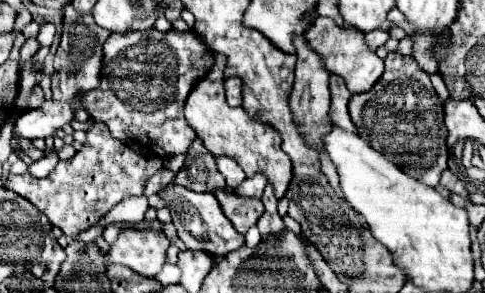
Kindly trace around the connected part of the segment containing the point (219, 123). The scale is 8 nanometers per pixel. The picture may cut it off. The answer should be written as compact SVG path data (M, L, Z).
M215 55L215 67L211 69L211 73L205 79L201 79L193 87L193 91L185 103L185 119L197 131L197 135L203 139L203 145L207 147L207 151L211 155L215 155L215 157L227 155L227 157L235 159L243 167L247 177L251 177L255 173L267 175L269 183L273 185L275 197L283 199L283 195L287 193L287 183L291 183L293 167L291 167L291 159L281 149L281 137L271 125L251 119L243 107L227 105L225 87L223 87L223 71L225 71L225 59L223 59L223 55Z

